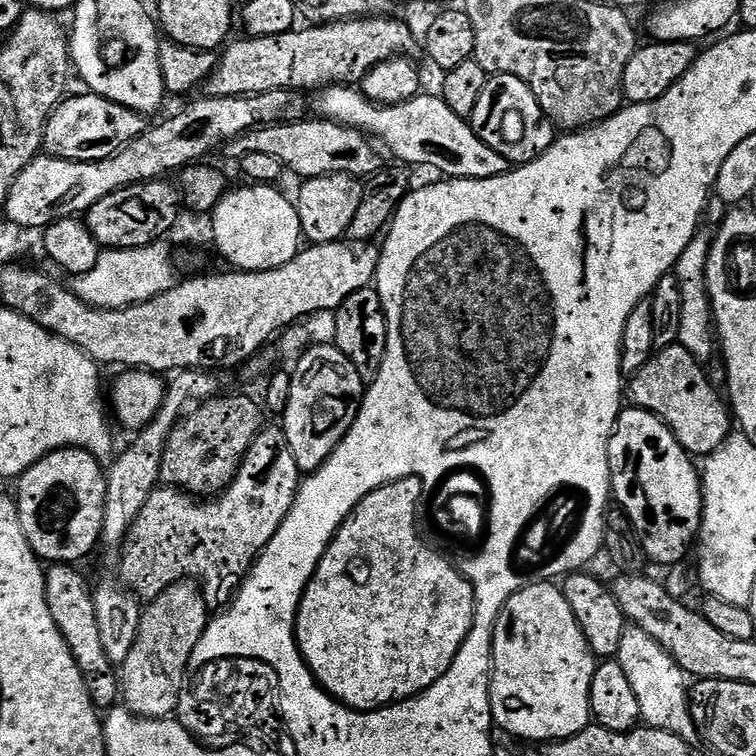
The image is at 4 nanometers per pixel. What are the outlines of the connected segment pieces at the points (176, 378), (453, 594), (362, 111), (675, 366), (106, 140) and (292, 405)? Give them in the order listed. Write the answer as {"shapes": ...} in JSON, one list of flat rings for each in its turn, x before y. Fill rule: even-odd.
{"shapes":[[[180,370,171,377,166,388,164,404,158,410,156,417,149,424,137,431,131,438,132,445,111,461,112,469,107,469,108,485,104,495,104,525,102,526,101,541,106,545,119,546,124,543,126,534,138,518,142,506,146,506,146,498,161,483,160,467,162,454,168,441,172,427,191,409,205,400,213,399,221,391,220,384,213,373,208,370],[117,459,117,460,116,460],[116,460,116,461,115,461]],[[407,476,401,480,395,480,393,484,387,484,366,494,366,498,362,498,362,502,337,530,336,537,329,542,326,554,322,554,312,575,312,581,306,586,304,595,300,598,300,609,296,615,296,644,320,687,329,696,335,697,340,703,356,711,376,711,425,692,453,664,462,642,466,642,466,634,470,634,472,629,472,619,476,613,476,591,472,589,471,580,458,570,457,565,451,559,448,561,446,557,439,556,434,549,427,548,423,538,420,537,419,530,416,529,416,511,419,508,421,511,424,499,424,484,418,476]],[[333,84,321,87,316,94,316,108,320,111,317,113,323,119,357,128,375,138,405,165,425,164,428,168,437,168,445,177,458,180,485,180,509,171,510,161,502,158,498,150,490,150,490,146,478,138,471,123,465,117,454,114,454,110,450,110,439,95,421,94,404,104,376,105,356,86]],[[674,343,649,358,646,366,631,377,630,390,626,392,631,405,654,413,669,427,685,451,696,458,706,457,721,448,734,428,725,397,716,393,704,370,703,363,692,357,679,343]],[[95,94,83,95,69,95,52,110,42,145,47,155,74,162,94,162,110,158,143,134,146,121,141,113]],[[331,343,328,344,320,344,317,348,309,347,295,361,296,369,292,368,290,372,292,385,290,386,289,405,286,406,282,415,282,427,290,450,294,454,294,462,304,474,317,472,330,458,330,454,334,454,338,442,346,438,350,426,354,426,354,418,358,418,360,402,366,391,364,379,360,377,358,370,354,370,354,362,350,362,350,358,346,358,346,354,342,354,339,348]]]}

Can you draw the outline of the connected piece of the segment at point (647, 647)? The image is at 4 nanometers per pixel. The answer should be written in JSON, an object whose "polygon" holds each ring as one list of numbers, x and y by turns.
{"polygon":[[635,626,625,627,622,634,622,646,618,657,622,670,626,670,626,678,638,697,641,721,649,728,666,730,689,746,701,743,701,738,696,733,694,718,690,714,688,694,690,691,686,673,674,662,674,658,662,647,657,640,650,638,646,630]]}

